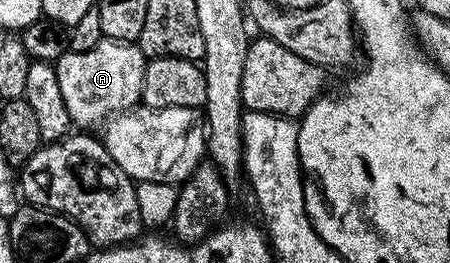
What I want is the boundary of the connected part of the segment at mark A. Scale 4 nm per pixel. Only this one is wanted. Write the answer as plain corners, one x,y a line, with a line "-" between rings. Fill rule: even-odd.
103,37
92,49
87,51
71,51
67,49
56,64
56,77
60,77
60,94
64,97
64,106
68,109
71,124
78,129
94,129
98,122
109,120
111,115
129,111
139,106
142,97
144,69
148,60
137,45
118,43
115,39

